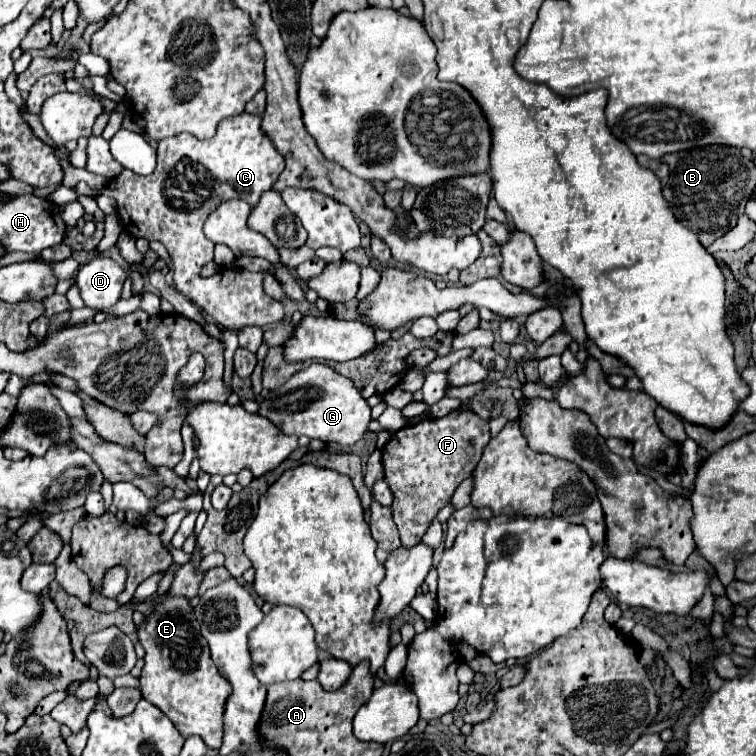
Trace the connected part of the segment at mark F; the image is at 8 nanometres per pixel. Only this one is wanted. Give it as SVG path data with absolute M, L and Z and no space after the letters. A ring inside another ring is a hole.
M452 410L444 418L420 420L390 436L382 448L382 466L384 480L394 494L392 514L404 548L412 548L418 540L422 540L426 528L436 518L440 508L450 502L458 484L472 474L488 442L488 422L472 410Z

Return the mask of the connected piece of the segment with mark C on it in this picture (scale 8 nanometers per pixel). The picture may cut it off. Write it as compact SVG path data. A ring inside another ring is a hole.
M244 112L222 120L216 134L208 140L198 140L190 134L164 138L158 144L158 164L150 176L122 170L122 174L112 178L102 190L78 184L76 192L86 196L96 196L98 192L112 196L118 204L124 230L132 238L162 242L174 262L174 288L202 308L210 320L224 328L242 328L250 324L266 326L282 320L284 308L280 300L264 292L262 272L233 268L233 271L221 270L208 278L202 276L202 266L214 260L215 247L204 236L202 224L222 200L240 198L254 206L260 194L272 188L282 170L284 158L260 130L260 116Z

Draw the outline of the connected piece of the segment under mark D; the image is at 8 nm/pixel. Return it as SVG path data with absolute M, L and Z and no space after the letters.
M96 256L80 266L74 286L78 286L84 304L92 310L110 310L122 292L126 272L108 256Z

